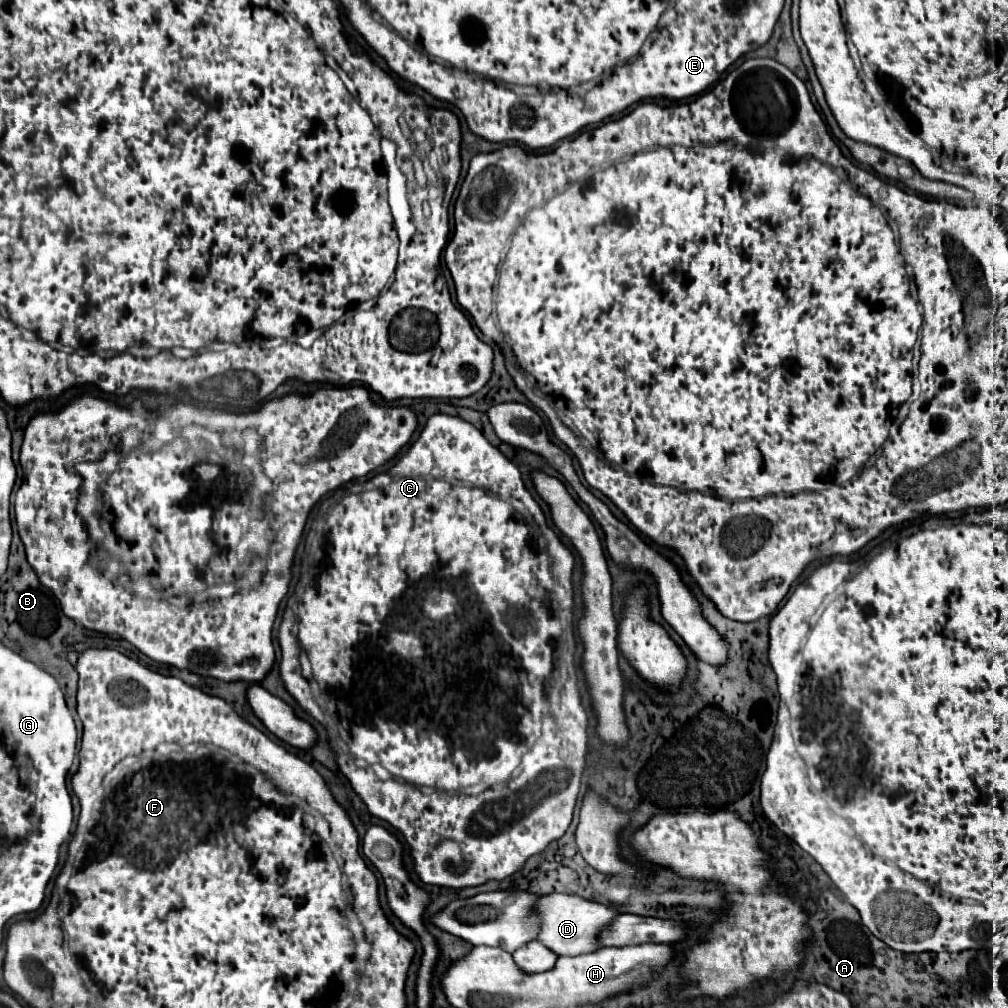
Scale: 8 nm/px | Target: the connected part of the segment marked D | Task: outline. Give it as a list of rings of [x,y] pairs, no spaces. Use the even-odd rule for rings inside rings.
[[[551,893],[537,899],[533,905],[533,913],[539,917],[539,933],[535,939],[557,955],[583,955],[597,951],[599,947],[595,947],[595,931],[603,927],[607,919],[613,919],[617,915],[617,911],[613,911],[611,907],[561,893]]]

